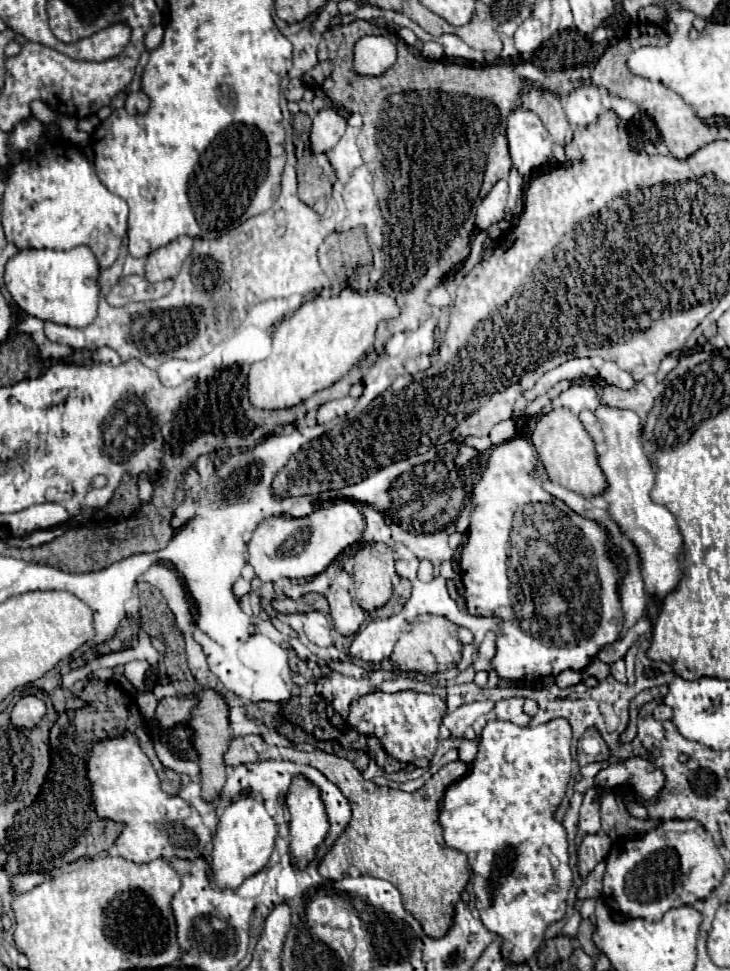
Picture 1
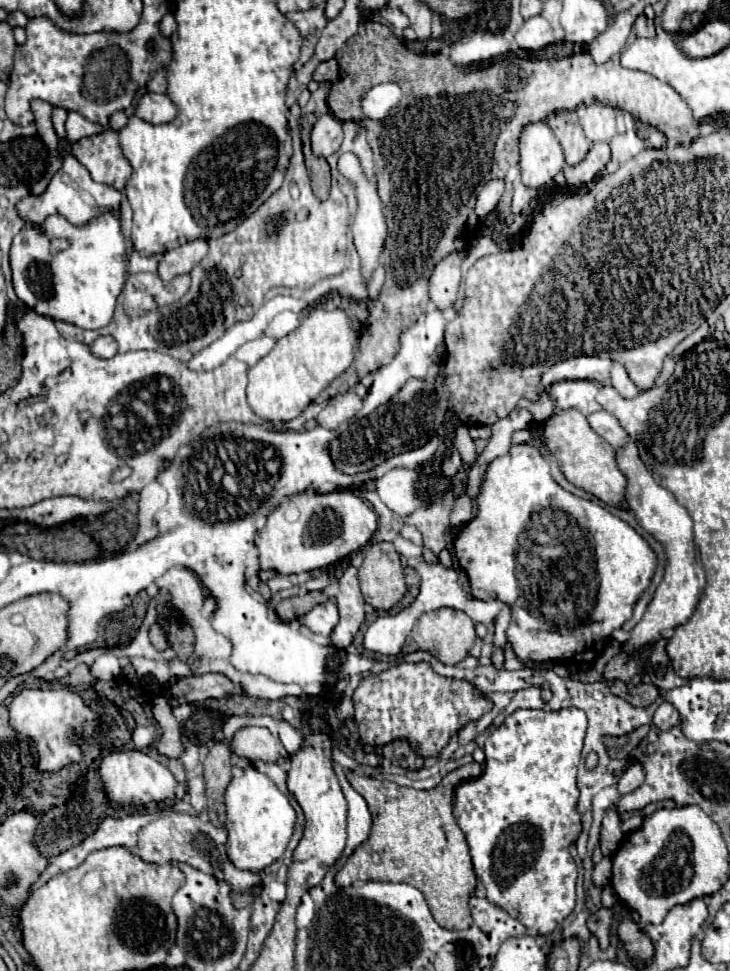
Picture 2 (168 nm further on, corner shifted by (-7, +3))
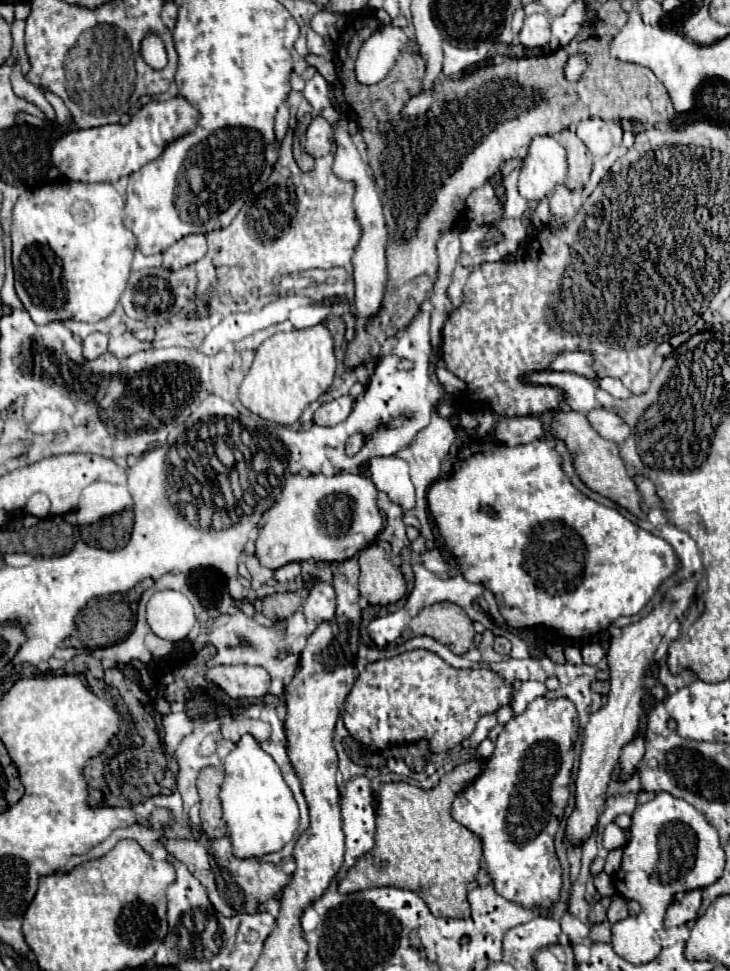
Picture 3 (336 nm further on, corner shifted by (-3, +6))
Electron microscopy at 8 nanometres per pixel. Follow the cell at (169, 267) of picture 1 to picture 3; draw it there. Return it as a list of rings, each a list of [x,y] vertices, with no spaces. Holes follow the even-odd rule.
[[[202,234],[184,236],[176,244],[172,244],[168,250],[162,252],[164,262],[162,268],[166,270],[180,270],[188,264],[198,262],[206,254],[206,238]]]

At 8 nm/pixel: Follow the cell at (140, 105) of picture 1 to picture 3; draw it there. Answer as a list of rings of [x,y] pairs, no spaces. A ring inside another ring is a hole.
[[[170,98],[170,100],[152,100],[146,106],[142,106],[128,124],[108,124],[98,126],[98,128],[88,128],[88,130],[70,130],[66,132],[52,150],[52,162],[56,168],[60,168],[60,172],[74,182],[108,182],[114,184],[118,182],[122,176],[130,176],[132,172],[140,170],[146,162],[154,160],[160,156],[160,152],[164,150],[164,146],[172,140],[176,140],[178,136],[194,130],[198,120],[198,112],[184,100],[184,98]]]

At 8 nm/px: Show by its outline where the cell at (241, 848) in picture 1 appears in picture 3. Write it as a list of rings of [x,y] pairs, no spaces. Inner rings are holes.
[[[244,736],[236,748],[224,760],[224,786],[222,786],[222,810],[236,858],[262,858],[270,852],[282,850],[298,828],[296,800],[282,780],[276,762],[260,748],[252,736]]]

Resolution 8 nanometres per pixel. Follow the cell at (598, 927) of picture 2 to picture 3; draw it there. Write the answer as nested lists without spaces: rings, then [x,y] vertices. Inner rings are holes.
[[[602,898],[600,902],[596,902],[596,904],[592,906],[592,910],[590,910],[588,920],[590,920],[592,924],[604,922],[604,920],[606,920],[606,910],[608,910],[608,906],[610,906],[610,898]]]

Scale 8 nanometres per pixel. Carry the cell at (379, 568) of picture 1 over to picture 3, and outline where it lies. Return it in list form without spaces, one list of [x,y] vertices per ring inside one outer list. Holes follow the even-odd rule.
[[[374,540],[360,556],[360,596],[370,604],[392,604],[406,594],[406,582],[398,566],[390,560],[390,544]]]

